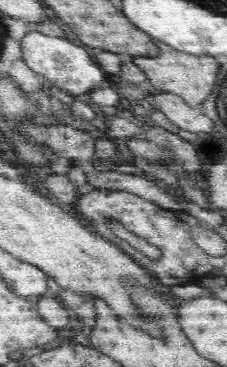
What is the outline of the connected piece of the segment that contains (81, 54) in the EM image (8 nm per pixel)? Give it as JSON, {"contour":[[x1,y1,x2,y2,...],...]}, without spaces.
{"contour":[[29,30,20,38,20,54,35,73,47,79,48,85,57,86,73,97,88,94,105,84,104,70,98,63,93,62,91,55,85,49,66,38,47,36,46,33]]}

